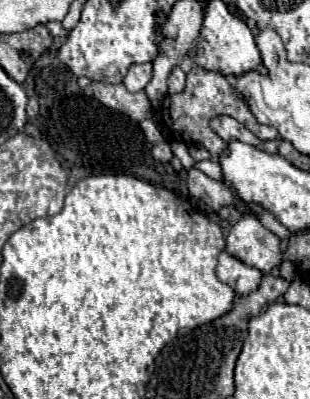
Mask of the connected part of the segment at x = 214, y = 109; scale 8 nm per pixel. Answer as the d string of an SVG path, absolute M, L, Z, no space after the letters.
M201 66L191 68L191 72L187 74L187 86L183 92L179 94L169 94L163 102L163 120L165 124L171 128L173 138L177 142L185 142L185 144L201 144L203 148L209 150L211 160L219 162L219 158L223 154L229 154L229 146L225 144L225 140L221 140L209 126L209 122L217 116L231 116L239 122L243 122L255 136L261 141L274 140L277 138L277 130L271 126L263 126L257 124L257 120L253 120L253 114L249 112L249 108L245 108L245 102L241 98L237 98L227 82L227 78L219 72L209 72Z

